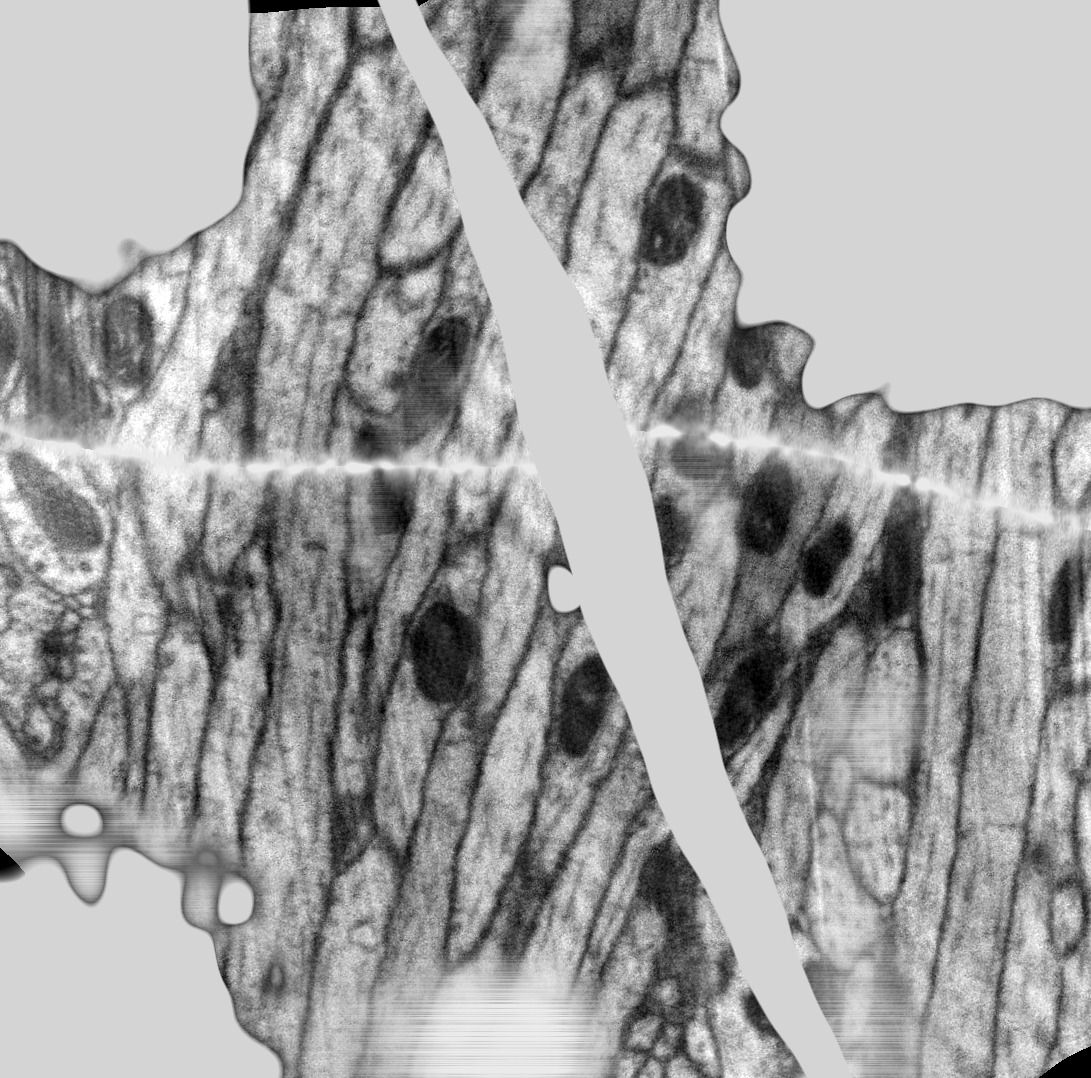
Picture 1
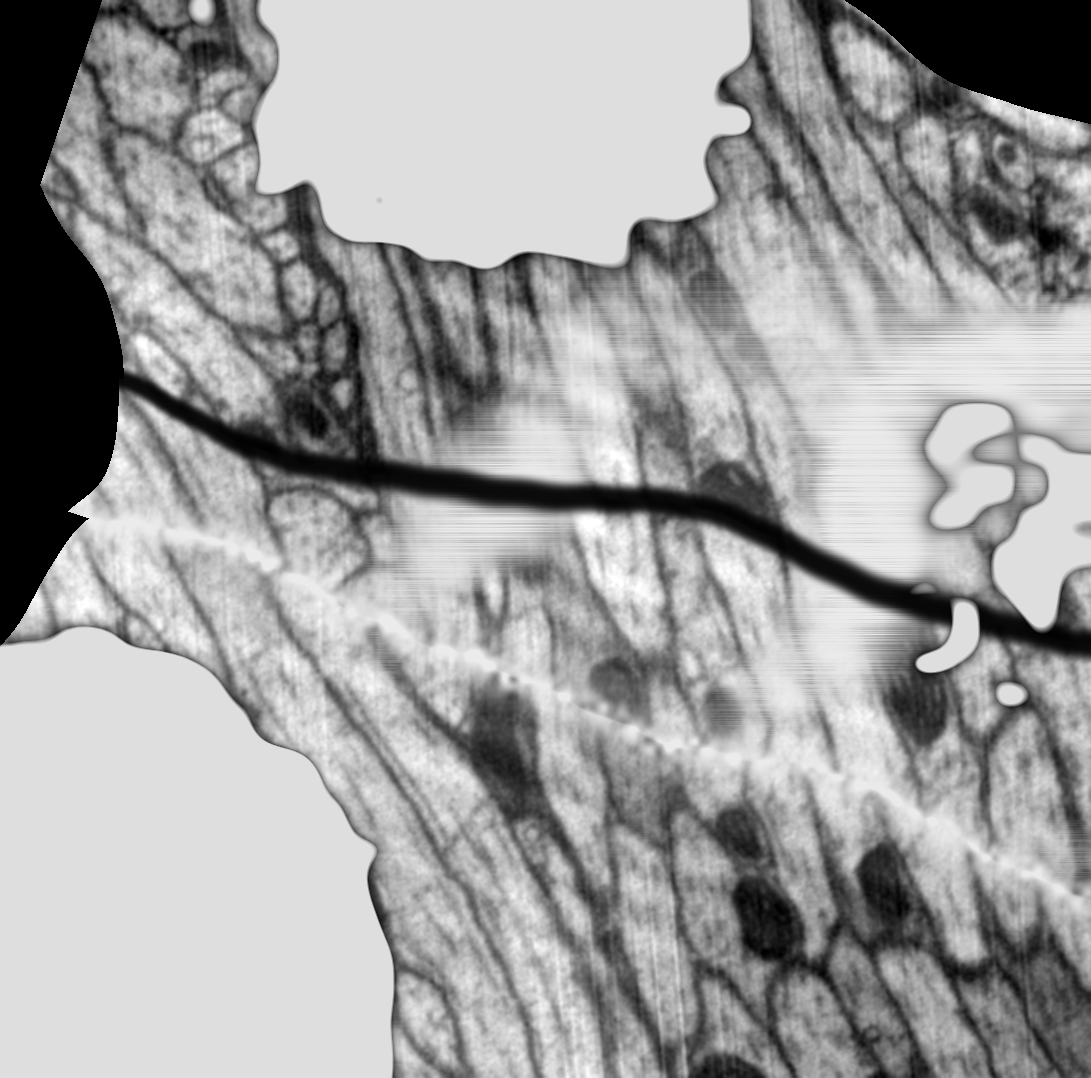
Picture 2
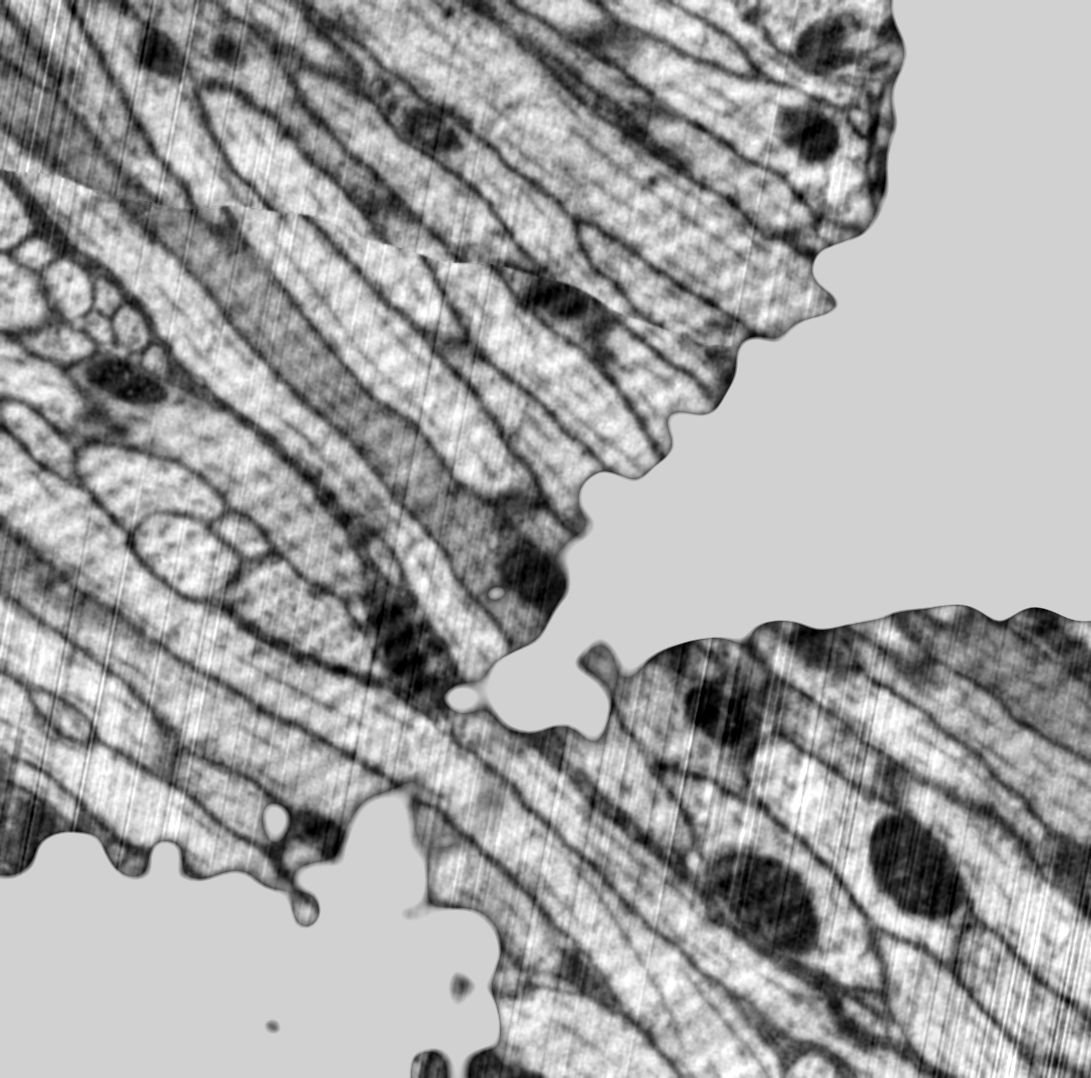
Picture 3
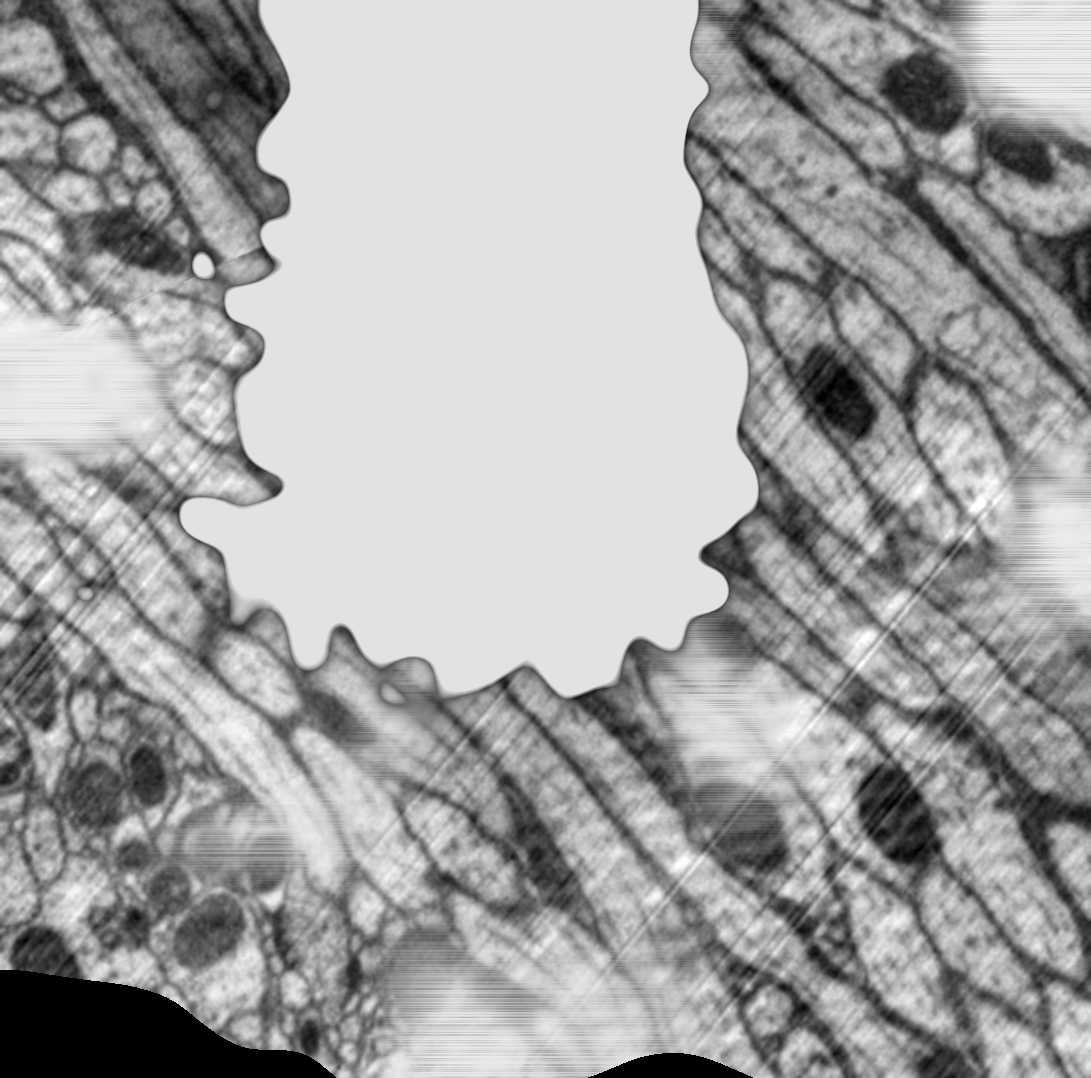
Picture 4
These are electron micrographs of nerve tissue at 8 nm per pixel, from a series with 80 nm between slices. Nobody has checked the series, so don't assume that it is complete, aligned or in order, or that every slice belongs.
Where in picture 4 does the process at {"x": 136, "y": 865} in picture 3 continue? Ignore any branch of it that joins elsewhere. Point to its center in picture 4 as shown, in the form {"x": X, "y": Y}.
{"x": 120, "y": 730}

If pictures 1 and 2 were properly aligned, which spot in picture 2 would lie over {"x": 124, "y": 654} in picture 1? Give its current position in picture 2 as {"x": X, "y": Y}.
{"x": 985, "y": 290}

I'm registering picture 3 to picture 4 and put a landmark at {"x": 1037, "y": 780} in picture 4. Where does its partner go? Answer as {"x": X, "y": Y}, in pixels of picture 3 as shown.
{"x": 1045, "y": 809}

